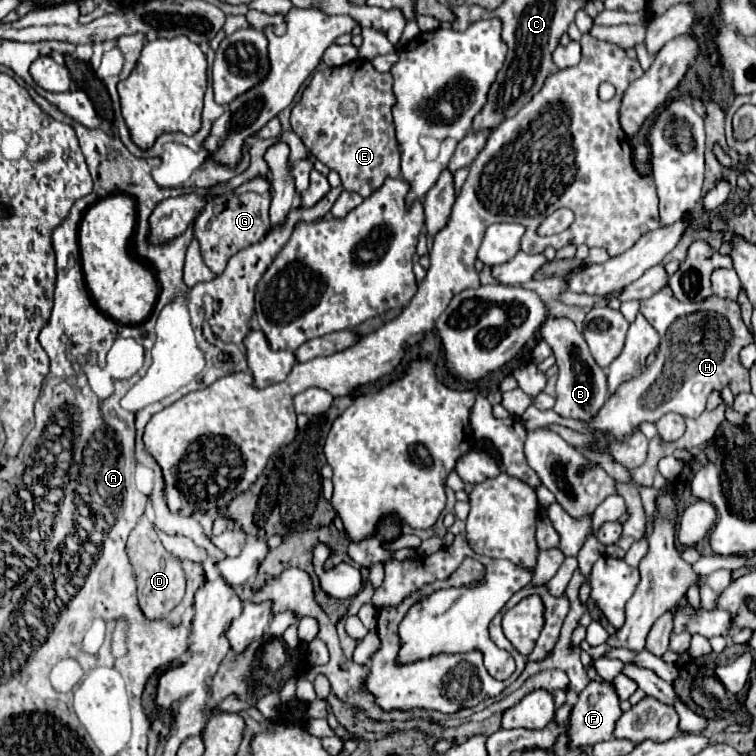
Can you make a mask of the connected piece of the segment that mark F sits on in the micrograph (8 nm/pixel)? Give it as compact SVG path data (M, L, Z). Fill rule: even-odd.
M590 680L590 684L580 692L580 698L574 704L572 716L568 720L568 724L570 724L570 730L568 730L569 747L576 749L576 746L594 746L598 742L610 740L612 732L614 732L614 724L620 716L622 716L620 698L616 694L614 684L608 680Z

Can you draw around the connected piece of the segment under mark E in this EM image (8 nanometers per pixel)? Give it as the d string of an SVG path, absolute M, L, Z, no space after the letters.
M364 58L352 60L350 64L318 70L312 74L308 86L302 92L302 98L292 108L290 124L292 130L300 136L304 146L312 156L324 162L330 170L338 172L344 190L358 192L360 196L370 196L376 192L384 180L400 176L400 152L396 152L396 136L394 136L394 120L392 108L396 104L392 92L392 76L380 74L372 68L372 64Z

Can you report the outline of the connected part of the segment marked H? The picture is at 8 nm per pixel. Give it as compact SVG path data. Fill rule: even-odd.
M664 288L656 292L656 296L650 296L648 300L640 302L640 312L646 316L646 320L658 330L660 334L660 348L656 352L654 364L646 366L640 376L634 376L618 386L616 392L612 392L606 400L606 404L598 410L596 416L592 416L586 424L592 430L592 450L594 452L608 452L610 442L624 442L632 432L644 422L656 422L660 416L668 412L678 412L684 418L696 418L704 412L706 400L710 392L722 390L724 386L730 386L734 394L748 392L750 390L750 376L748 370L740 364L738 352L754 342L754 334L748 330L740 316L740 306L734 300L726 300L720 296L710 296L704 302L680 302L672 296L670 288Z

